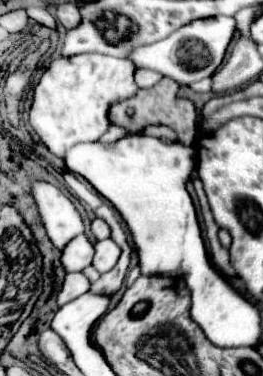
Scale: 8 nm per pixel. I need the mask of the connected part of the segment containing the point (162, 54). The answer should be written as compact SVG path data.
M230 16L194 20L156 44L134 48L134 52L130 54L130 60L136 64L136 68L148 68L148 70L160 72L162 76L176 80L178 84L190 84L190 82L202 80L204 76L214 74L214 70L224 60L226 48L230 44L234 32L236 32L236 20Z

